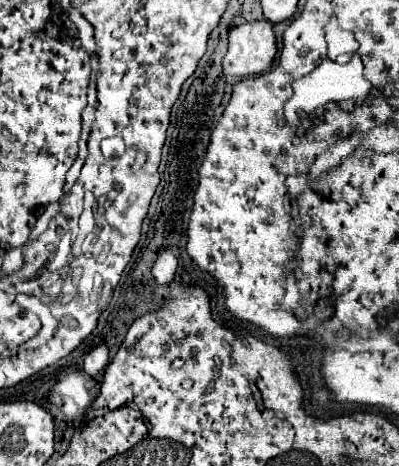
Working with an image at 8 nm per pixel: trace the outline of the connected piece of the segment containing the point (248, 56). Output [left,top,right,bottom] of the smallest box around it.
[223,20,277,76]

